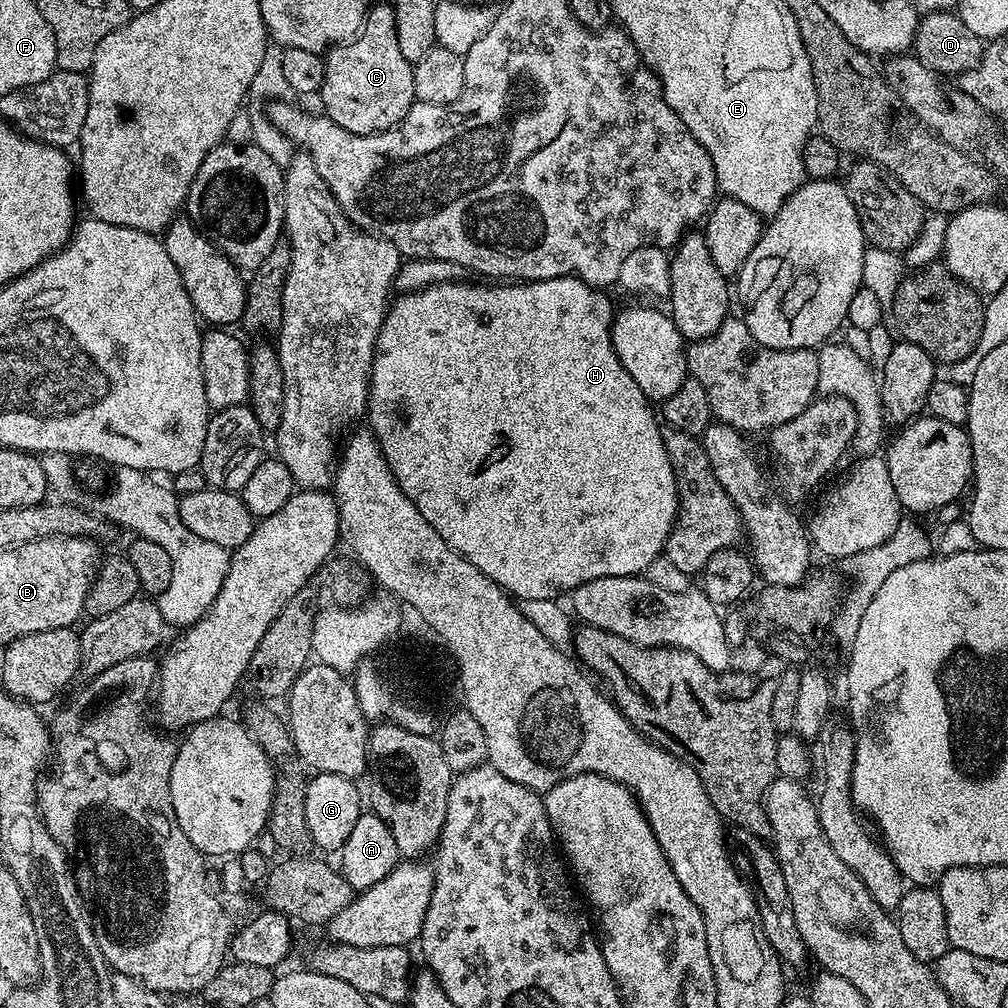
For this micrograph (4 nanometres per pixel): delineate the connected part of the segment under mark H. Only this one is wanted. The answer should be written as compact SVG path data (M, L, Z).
M563 276L562 278L550 278L549 280L530 280L527 282L476 282L480 284L468 284L469 282L453 282L451 284L431 284L428 288L423 288L421 292L405 292L397 295L391 301L388 313L384 316L382 330L378 334L376 343L376 353L372 363L372 378L368 382L368 416L367 427L370 429L376 441L380 443L382 454L398 486L400 492L414 502L418 514L442 534L442 538L458 554L462 554L486 578L490 578L496 585L504 589L509 596L517 601L533 600L534 598L550 598L551 600L563 597L571 593L573 589L582 586L583 583L592 579L606 578L607 576L637 576L647 573L648 567L656 560L661 559L664 551L664 543L668 540L668 535L672 533L672 523L676 521L676 507L678 506L678 494L676 493L676 483L674 482L674 470L670 466L670 458L666 454L666 446L662 442L661 421L652 413L653 405L638 390L638 385L634 383L634 378L626 374L622 362L612 345L612 321L614 319L614 307L607 300L605 293L599 288L591 288L586 282L582 282L576 276Z

